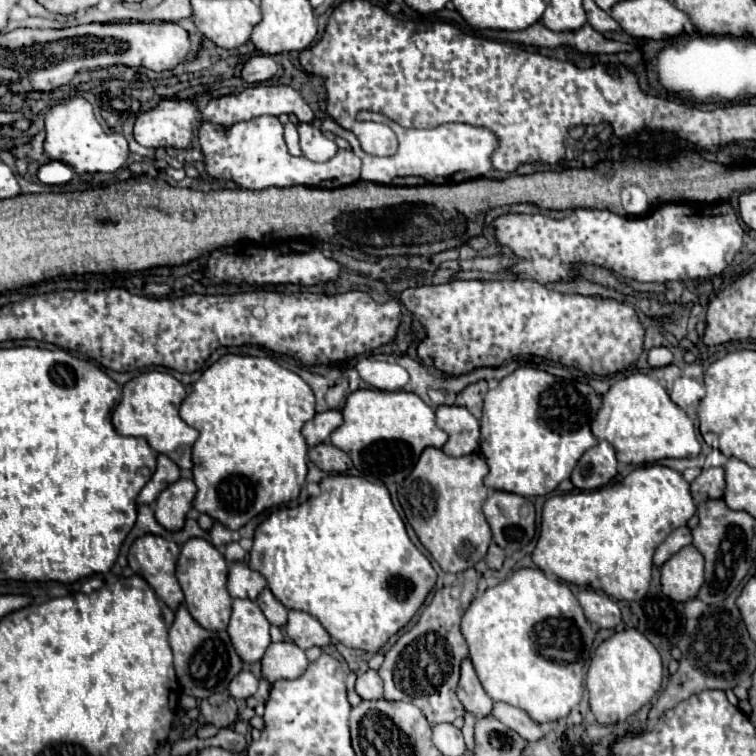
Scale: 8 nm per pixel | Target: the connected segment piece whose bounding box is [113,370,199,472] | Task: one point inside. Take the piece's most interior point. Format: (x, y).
(149, 409)

